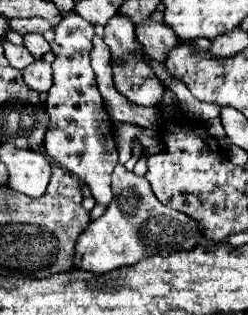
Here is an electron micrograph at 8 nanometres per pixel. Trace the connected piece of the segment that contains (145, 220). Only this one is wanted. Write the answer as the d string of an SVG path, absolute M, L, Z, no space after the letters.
M116 165L112 173L112 193L114 199L104 215L90 221L76 241L74 265L78 269L108 273L118 267L134 265L154 253L168 255L182 249L194 249L204 239L204 231L198 221L192 221L186 213L162 205L152 193L148 179L126 171L122 165Z

